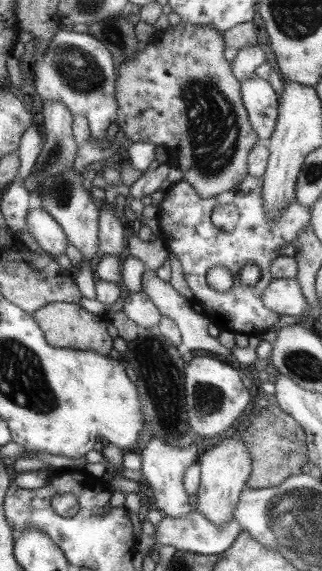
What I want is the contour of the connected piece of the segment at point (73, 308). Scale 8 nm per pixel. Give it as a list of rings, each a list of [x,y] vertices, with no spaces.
[[[55,302],[47,304],[34,313],[34,319],[39,323],[40,330],[47,337],[47,342],[53,347],[75,350],[89,350],[99,355],[109,355],[113,348],[113,338],[107,332],[107,322],[102,316],[87,312],[79,303]]]

